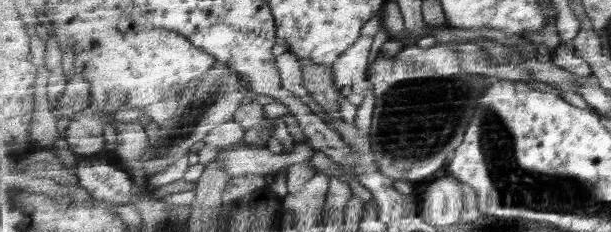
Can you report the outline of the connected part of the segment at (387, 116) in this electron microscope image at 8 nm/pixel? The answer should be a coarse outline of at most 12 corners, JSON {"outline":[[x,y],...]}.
{"outline":[[378,56],[372,160],[424,180],[464,143],[485,75]]}

